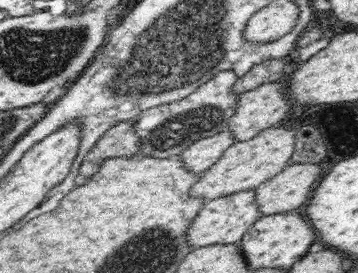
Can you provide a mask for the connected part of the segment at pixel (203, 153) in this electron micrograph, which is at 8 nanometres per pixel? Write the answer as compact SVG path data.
M231 127L225 128L195 141L181 153L181 156L185 158L187 168L203 172L215 165L221 159L221 155L236 141L235 130L231 130Z

